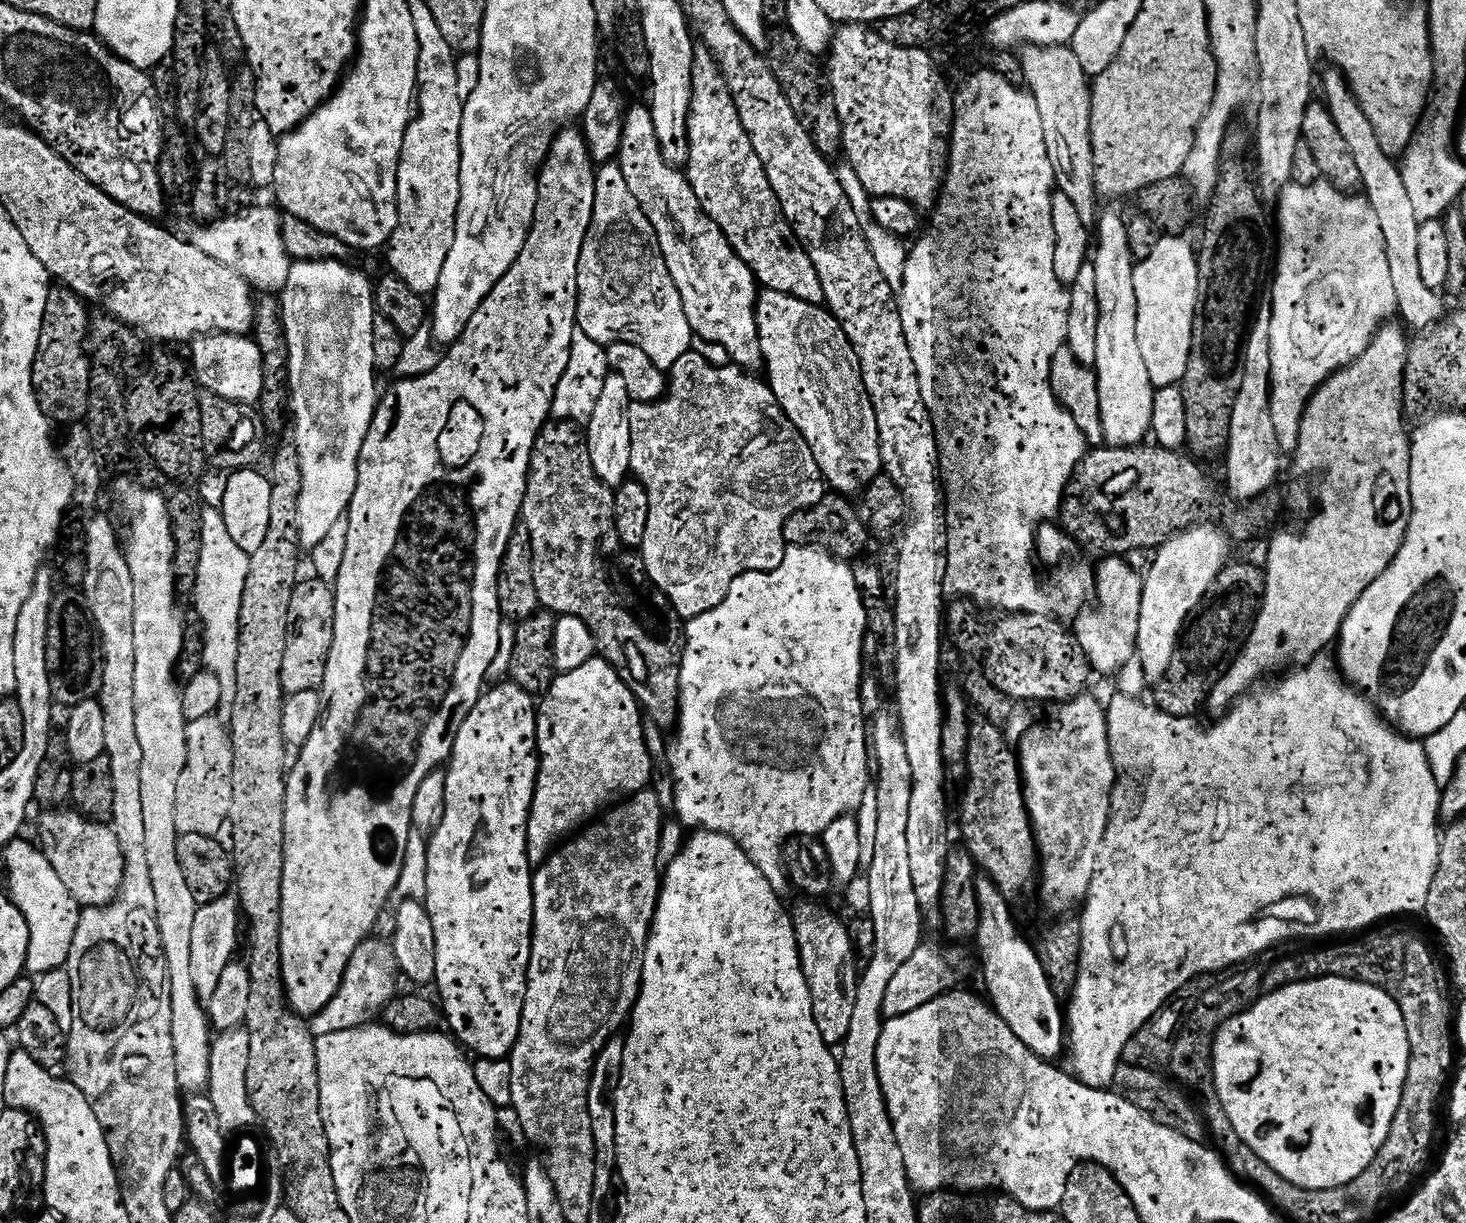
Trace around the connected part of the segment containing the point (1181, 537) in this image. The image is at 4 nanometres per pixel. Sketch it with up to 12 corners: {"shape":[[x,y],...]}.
{"shape":[[1201,522],[1143,573],[1136,656],[1163,680],[1186,621],[1229,563]]}

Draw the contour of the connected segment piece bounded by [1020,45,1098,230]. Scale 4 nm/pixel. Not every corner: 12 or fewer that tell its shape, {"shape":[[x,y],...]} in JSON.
{"shape":[[1025,45],[1056,188],[1098,224],[1090,77],[1069,45]]}

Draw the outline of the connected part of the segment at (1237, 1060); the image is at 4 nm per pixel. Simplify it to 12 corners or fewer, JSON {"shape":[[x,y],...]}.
{"shape":[[1318,978],[1212,1041],[1242,1142],[1306,1190],[1378,1158],[1411,1057],[1392,995]]}

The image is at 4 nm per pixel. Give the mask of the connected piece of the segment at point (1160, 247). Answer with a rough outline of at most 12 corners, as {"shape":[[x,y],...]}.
{"shape":[[1161,235],[1133,270],[1138,350],[1179,385],[1198,306],[1198,252]]}

